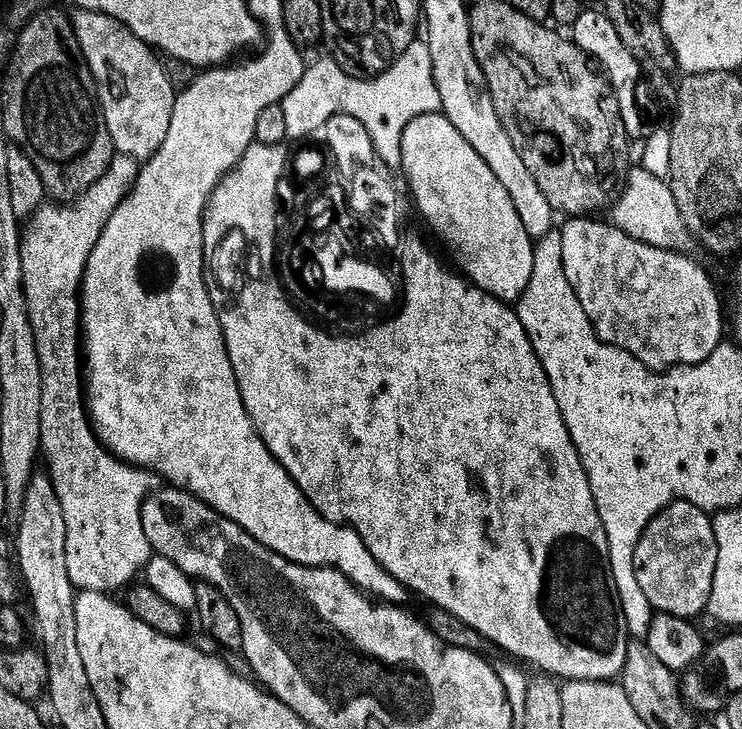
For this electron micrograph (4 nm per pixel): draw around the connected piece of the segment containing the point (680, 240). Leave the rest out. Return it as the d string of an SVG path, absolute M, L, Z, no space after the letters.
M642 166L629 170L628 181L619 189L618 195L611 205L611 212L612 227L622 230L622 234L626 234L646 246L685 254L693 251L691 249L694 248L692 233L689 232L682 214L676 209L674 194L670 190L667 179L650 174L650 170L646 170Z

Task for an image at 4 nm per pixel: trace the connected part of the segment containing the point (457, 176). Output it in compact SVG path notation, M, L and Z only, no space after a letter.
M443 111L422 114L406 126L400 143L400 168L408 179L407 191L415 211L420 211L433 234L452 251L460 263L459 271L486 294L505 302L519 301L533 270L533 237L526 234L506 186L494 178L494 170L454 130L454 122L445 118Z

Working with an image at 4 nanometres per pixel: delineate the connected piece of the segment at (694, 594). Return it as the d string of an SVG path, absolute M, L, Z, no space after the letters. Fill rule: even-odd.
M676 500L667 504L644 528L636 543L632 569L638 586L642 586L642 594L646 594L646 602L656 612L690 621L707 613L718 560L712 522L713 517L698 506Z

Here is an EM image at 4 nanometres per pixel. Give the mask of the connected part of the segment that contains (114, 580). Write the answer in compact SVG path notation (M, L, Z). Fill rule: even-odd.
M113 155L107 174L75 200L45 202L36 209L20 242L24 295L28 297L28 317L36 335L42 374L40 447L43 459L48 459L47 475L60 499L66 572L72 587L80 592L112 594L125 589L143 573L154 555L142 530L141 510L162 481L153 472L116 459L97 440L86 411L80 357L84 271L106 222L135 186L140 170L141 165L134 158ZM63 352L72 355L68 368L63 368L56 357Z

